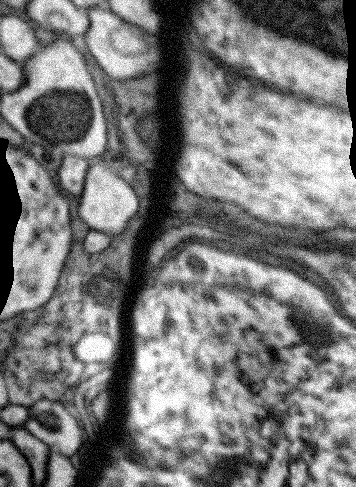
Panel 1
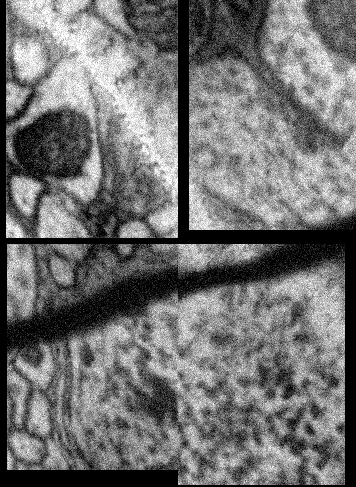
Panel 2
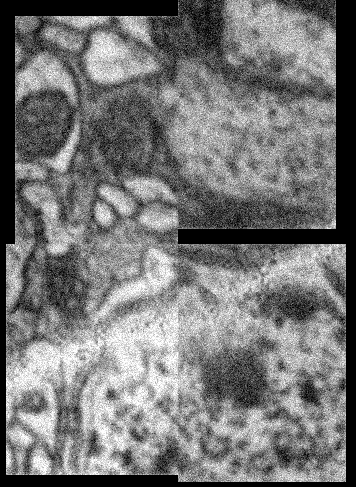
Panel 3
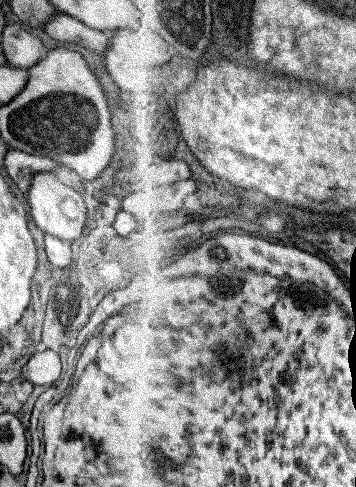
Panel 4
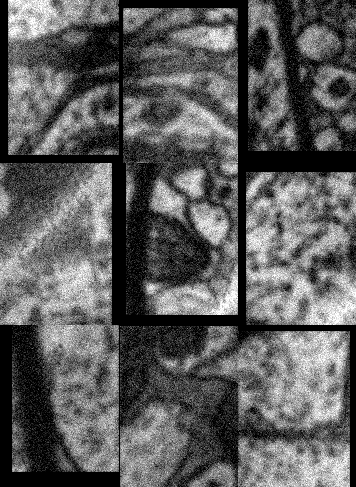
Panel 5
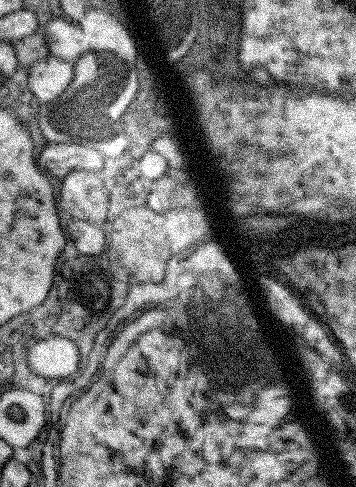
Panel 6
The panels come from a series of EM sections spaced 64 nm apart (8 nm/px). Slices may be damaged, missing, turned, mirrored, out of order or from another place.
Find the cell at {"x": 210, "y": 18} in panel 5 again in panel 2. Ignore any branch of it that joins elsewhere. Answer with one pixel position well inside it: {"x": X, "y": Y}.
{"x": 167, "y": 219}

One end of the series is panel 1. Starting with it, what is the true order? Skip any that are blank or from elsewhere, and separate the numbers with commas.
1, 2, 4, 3, 6, 5

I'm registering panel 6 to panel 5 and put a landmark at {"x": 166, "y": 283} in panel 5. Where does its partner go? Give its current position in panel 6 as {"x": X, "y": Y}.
{"x": 96, "y": 143}

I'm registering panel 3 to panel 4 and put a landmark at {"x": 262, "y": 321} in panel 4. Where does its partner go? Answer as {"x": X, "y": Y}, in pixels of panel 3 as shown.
{"x": 270, "y": 344}

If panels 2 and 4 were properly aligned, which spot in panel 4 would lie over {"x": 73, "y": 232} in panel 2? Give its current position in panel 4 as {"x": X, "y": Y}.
{"x": 67, "y": 202}

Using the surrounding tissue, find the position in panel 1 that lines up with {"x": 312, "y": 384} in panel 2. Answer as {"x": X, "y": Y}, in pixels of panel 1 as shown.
{"x": 306, "y": 424}

